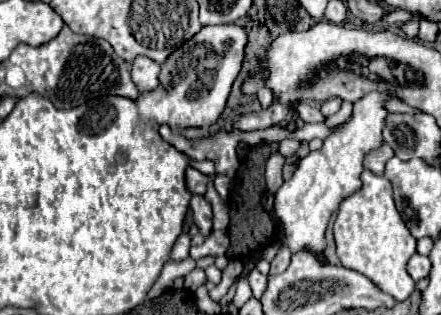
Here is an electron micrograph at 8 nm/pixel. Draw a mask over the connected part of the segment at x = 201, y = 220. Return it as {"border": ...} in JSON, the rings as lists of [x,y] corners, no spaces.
{"border":[[[192,196],[190,208],[192,208],[192,216],[194,216],[198,230],[204,236],[208,236],[212,232],[212,208],[210,208],[210,204],[206,202],[204,196]]]}

